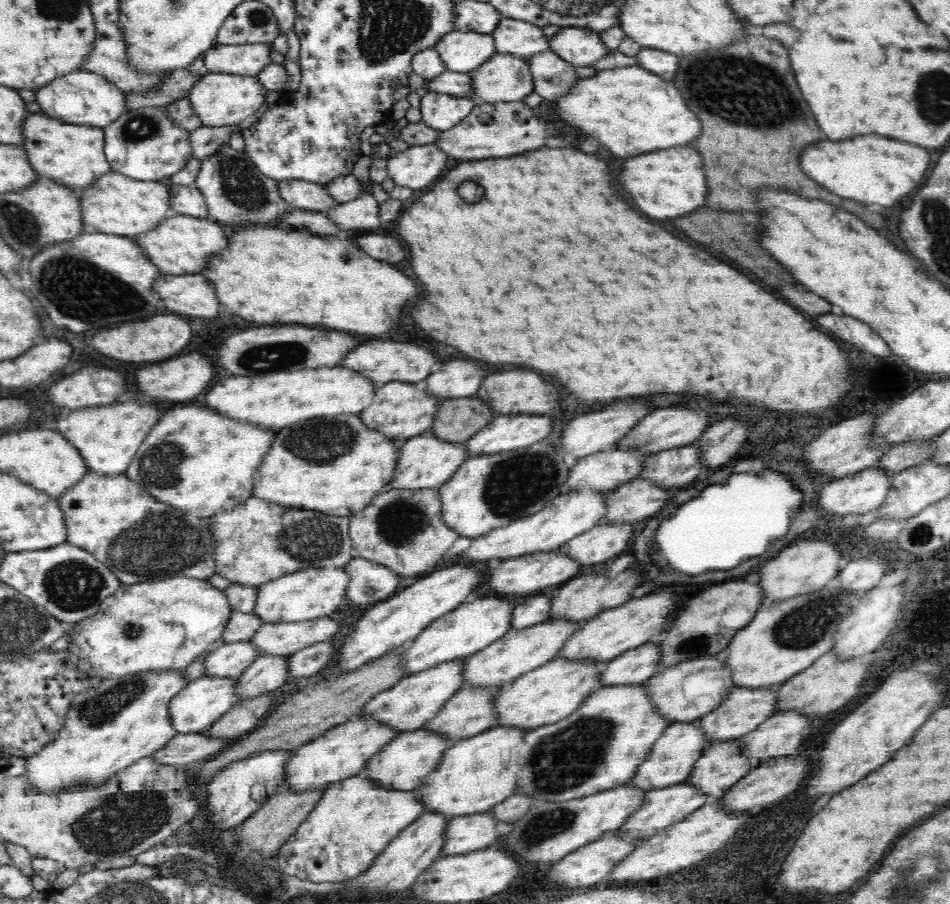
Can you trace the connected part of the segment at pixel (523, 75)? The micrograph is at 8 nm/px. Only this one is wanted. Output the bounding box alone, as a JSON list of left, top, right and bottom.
[474,52,535,102]

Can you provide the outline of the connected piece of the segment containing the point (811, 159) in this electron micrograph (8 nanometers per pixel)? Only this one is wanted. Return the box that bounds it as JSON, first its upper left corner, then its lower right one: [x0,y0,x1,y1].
[801,136,930,206]

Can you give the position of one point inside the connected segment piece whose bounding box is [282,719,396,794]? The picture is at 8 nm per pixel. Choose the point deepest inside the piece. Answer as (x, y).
(341, 753)

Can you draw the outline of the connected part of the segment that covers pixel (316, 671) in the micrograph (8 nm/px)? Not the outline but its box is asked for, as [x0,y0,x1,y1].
[286,641,333,678]

